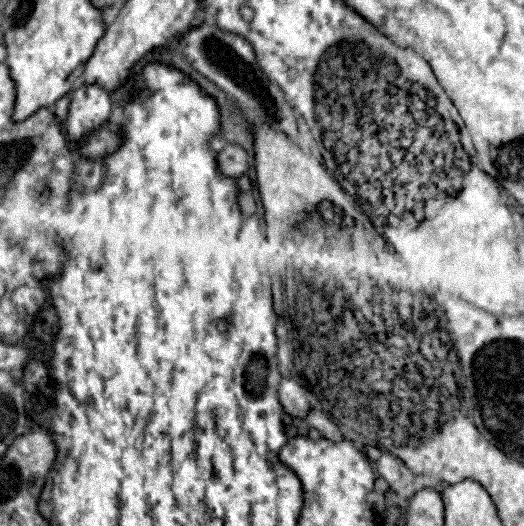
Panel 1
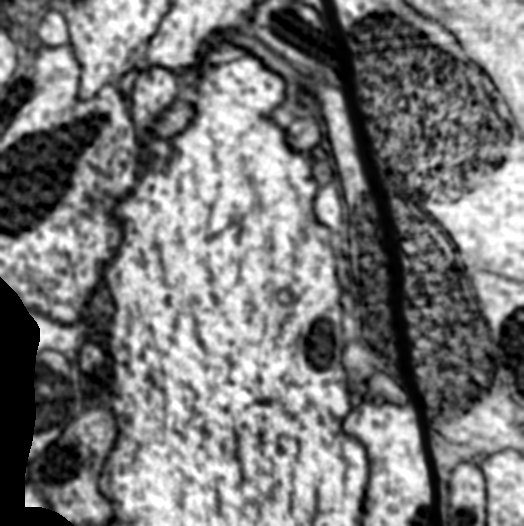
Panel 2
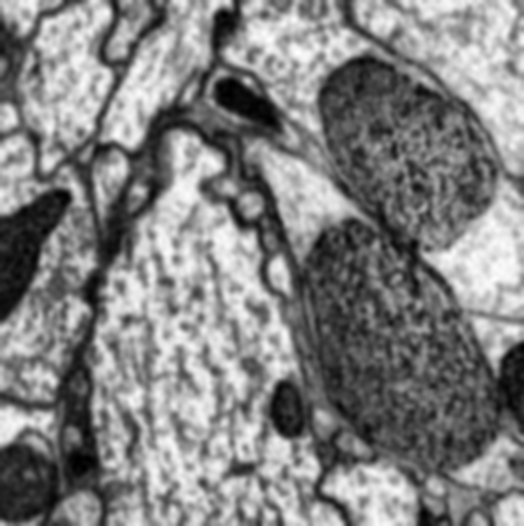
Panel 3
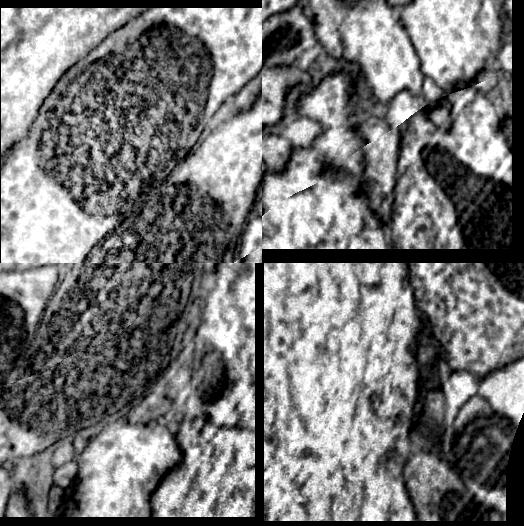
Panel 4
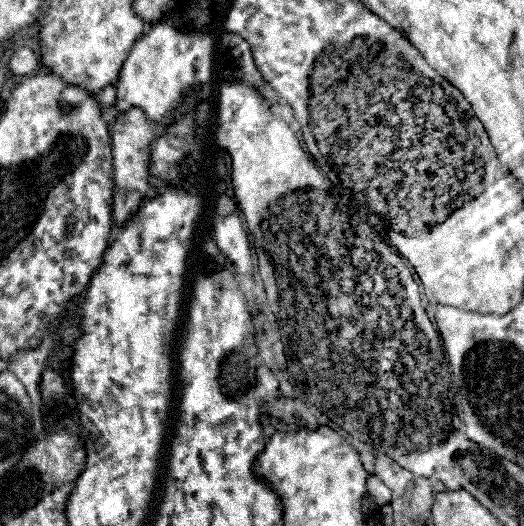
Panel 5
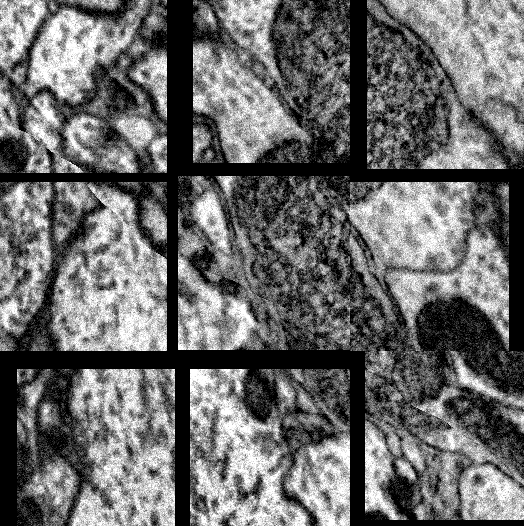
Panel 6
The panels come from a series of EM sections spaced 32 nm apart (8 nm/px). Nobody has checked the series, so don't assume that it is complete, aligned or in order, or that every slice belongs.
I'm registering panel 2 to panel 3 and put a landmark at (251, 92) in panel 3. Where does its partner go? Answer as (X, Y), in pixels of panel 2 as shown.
(310, 24)

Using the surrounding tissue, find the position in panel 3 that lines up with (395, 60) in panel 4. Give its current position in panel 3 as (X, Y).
(124, 119)

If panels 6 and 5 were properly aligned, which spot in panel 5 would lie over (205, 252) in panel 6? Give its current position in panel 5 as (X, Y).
(225, 276)

